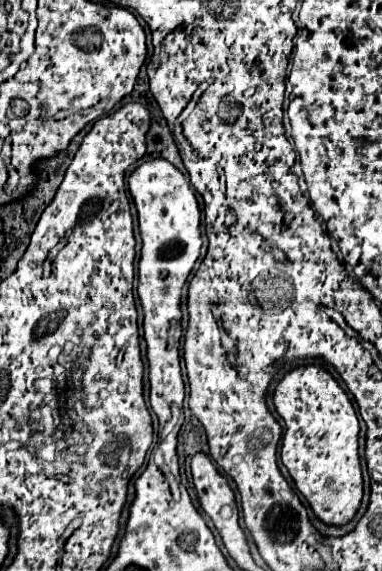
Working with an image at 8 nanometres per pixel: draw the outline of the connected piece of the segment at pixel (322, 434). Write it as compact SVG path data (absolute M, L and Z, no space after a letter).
M307 365L283 377L283 381L277 385L273 393L273 401L275 401L277 413L281 415L287 427L287 433L283 435L281 461L289 469L289 475L293 477L297 489L303 493L303 497L307 499L307 503L311 505L311 509L321 521L331 523L331 525L347 523L349 519L353 519L363 497L363 477L361 477L359 451L357 451L359 421L347 393L323 367Z

